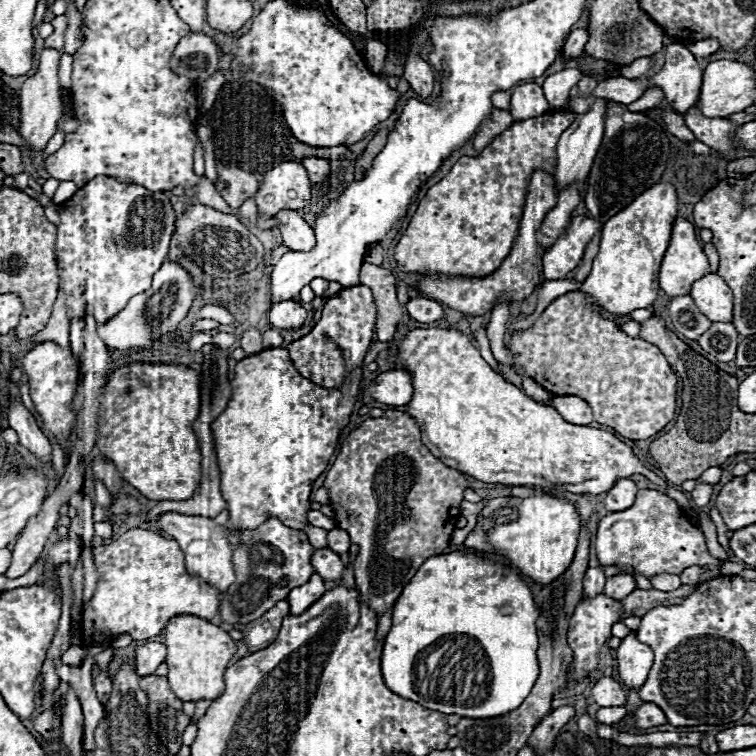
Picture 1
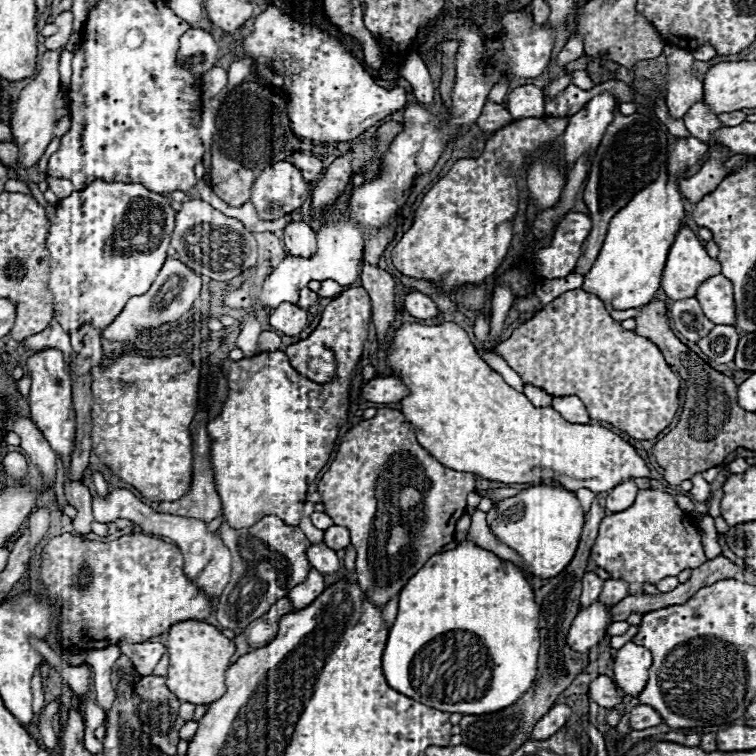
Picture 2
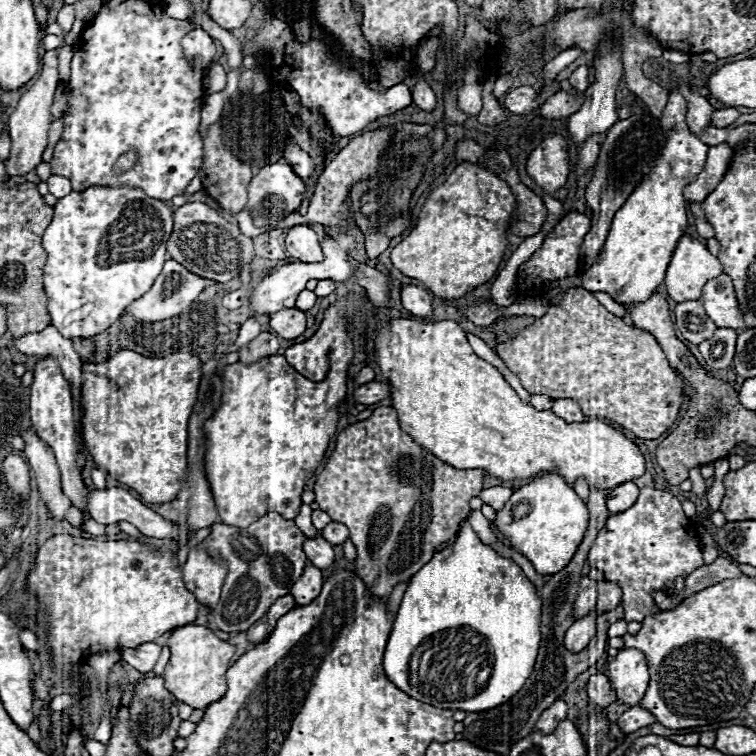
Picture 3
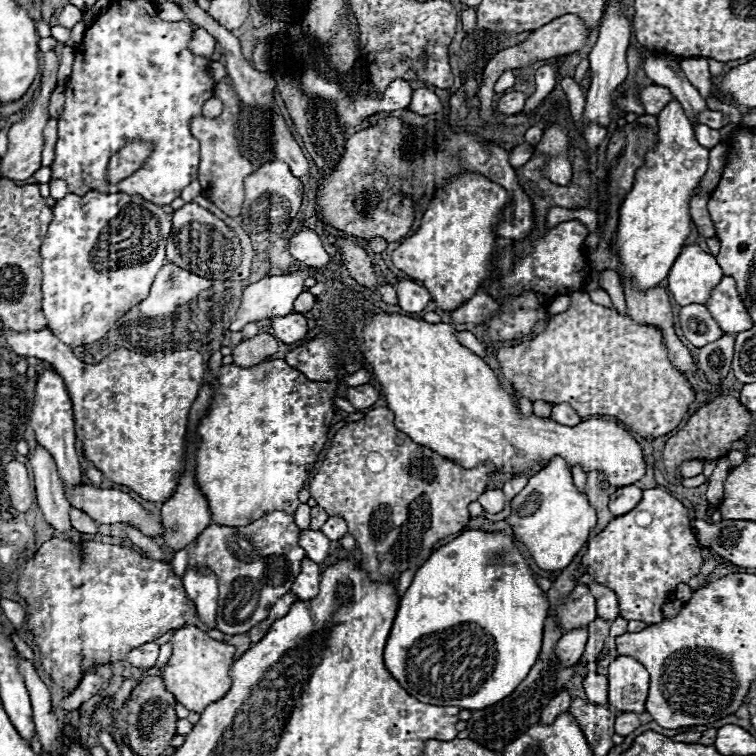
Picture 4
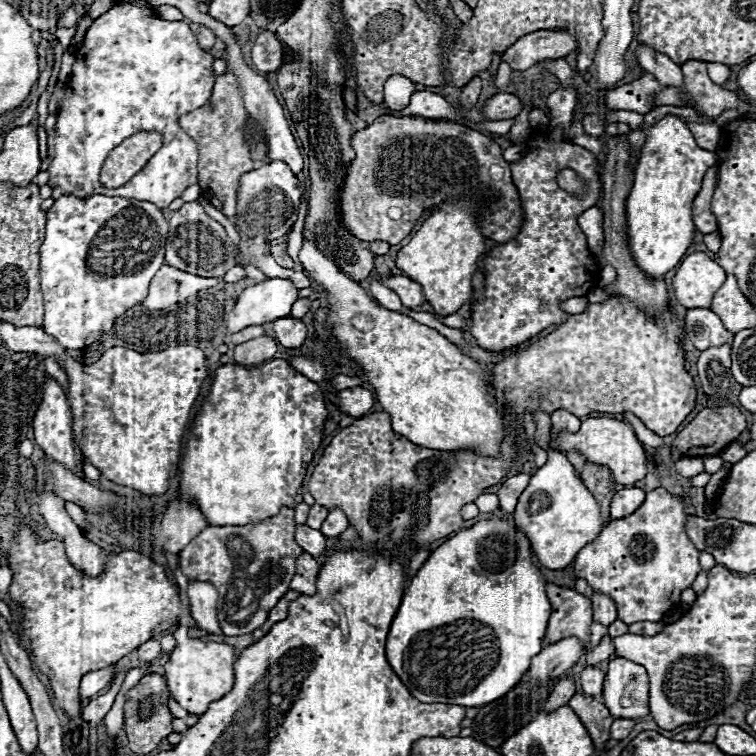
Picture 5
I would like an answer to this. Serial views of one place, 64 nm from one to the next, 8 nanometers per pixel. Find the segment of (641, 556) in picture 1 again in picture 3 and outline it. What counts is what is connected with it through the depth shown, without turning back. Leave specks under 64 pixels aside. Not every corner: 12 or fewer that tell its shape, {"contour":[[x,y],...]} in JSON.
{"contour":[[666,490],[598,532],[588,560],[622,588],[626,622],[658,614],[654,590],[704,566]]}

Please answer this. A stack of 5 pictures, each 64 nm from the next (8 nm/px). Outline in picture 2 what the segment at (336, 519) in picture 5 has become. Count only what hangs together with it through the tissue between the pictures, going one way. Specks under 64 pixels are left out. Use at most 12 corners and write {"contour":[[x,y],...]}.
{"contour":[[344,526],[324,530],[324,542],[340,550],[350,544],[350,534]]}

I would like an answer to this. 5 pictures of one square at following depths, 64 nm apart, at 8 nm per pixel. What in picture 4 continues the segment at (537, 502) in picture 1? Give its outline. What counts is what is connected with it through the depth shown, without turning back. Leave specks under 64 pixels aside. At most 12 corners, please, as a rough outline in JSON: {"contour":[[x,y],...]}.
{"contour":[[564,458],[514,496],[508,516],[534,562],[564,570],[596,512]]}

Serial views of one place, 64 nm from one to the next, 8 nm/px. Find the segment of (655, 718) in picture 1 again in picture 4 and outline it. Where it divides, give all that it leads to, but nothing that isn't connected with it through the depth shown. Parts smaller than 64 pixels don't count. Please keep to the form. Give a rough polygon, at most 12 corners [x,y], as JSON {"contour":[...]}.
{"contour":[[620,714],[614,722],[618,736],[628,736],[646,718],[640,714]]}

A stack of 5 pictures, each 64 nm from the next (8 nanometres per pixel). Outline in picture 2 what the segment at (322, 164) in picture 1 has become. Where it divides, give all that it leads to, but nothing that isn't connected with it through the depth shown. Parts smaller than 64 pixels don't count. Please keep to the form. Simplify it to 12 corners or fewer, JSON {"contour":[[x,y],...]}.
{"contour":[[292,154],[292,164],[306,180],[316,180],[324,168],[318,158]]}

